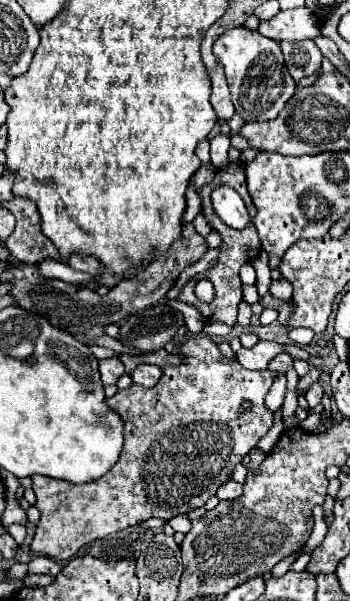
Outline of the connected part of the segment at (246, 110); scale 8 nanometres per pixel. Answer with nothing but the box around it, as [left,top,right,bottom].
[213,26,297,122]

